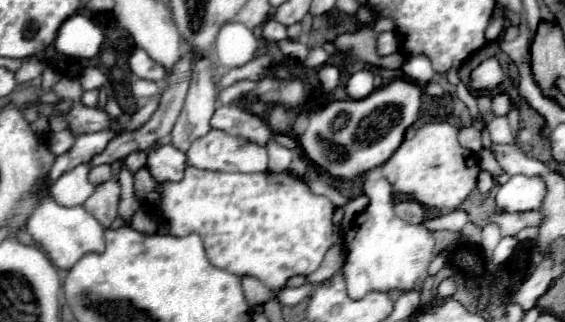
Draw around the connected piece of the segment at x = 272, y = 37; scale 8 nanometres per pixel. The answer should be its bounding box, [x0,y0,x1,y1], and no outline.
[262,18,288,44]

